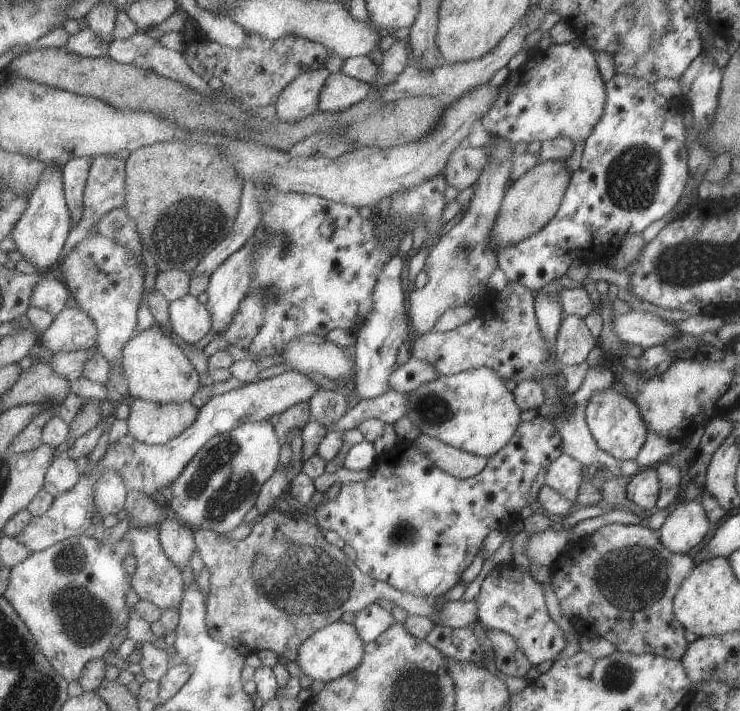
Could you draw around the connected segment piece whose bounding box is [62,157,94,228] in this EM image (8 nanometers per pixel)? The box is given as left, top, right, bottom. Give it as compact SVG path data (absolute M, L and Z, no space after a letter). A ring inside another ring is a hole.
M77 157L63 167L63 180L66 188L66 199L73 216L73 228L84 217L84 192L94 157Z

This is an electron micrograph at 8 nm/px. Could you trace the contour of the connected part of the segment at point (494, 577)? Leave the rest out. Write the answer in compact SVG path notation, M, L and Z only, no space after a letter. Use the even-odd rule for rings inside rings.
M513 564L496 567L484 579L477 600L479 622L512 634L534 666L556 660L563 652L566 646L564 631L551 618L545 588L530 570Z

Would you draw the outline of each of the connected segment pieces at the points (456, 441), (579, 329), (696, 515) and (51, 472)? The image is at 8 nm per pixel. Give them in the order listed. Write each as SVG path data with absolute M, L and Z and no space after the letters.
M489 367L469 369L454 375L439 375L437 379L423 384L417 390L408 392L408 398L409 404L405 417L420 434L439 439L480 457L490 458L503 450L511 442L522 423L523 410L518 405L515 395L505 386L505 379Z
M564 314L557 343L560 364L575 366L585 361L594 347L598 347L596 338L589 333L583 319L577 315Z
M683 500L666 516L657 533L668 551L685 555L703 540L709 532L709 523L700 502Z
M66 453L61 454L49 467L44 489L54 497L59 496L74 487L81 475L77 461Z

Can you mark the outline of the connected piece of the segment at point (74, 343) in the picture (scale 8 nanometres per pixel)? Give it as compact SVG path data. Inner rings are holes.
M76 307L62 310L52 318L50 326L41 334L39 348L55 353L89 351L96 346L98 327L83 309Z

